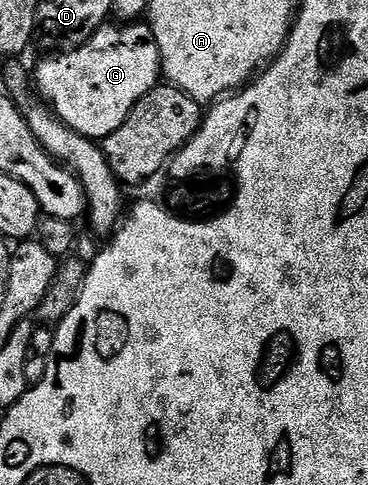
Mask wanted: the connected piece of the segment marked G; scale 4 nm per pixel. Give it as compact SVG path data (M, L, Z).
M112 25L101 26L87 42L73 50L44 56L48 58L37 64L36 74L34 70L34 86L39 97L52 107L61 122L93 140L103 140L110 132L118 132L126 124L126 116L130 116L134 104L162 82L160 53L152 27Z

